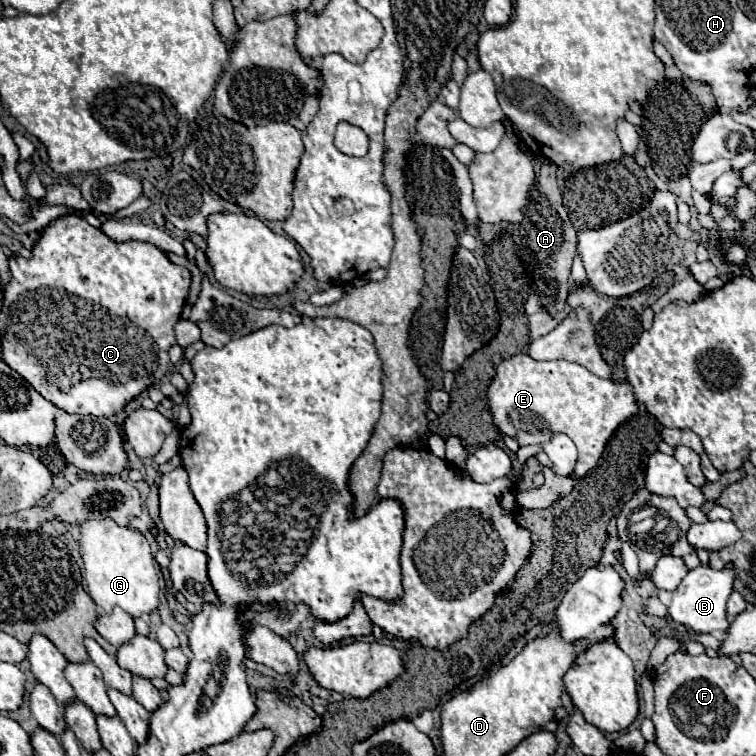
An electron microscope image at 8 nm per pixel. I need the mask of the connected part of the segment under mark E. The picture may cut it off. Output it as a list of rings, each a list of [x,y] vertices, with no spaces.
[[[527,353],[505,359],[487,391],[495,425],[521,445],[541,445],[553,433],[565,433],[579,449],[573,477],[583,479],[603,455],[613,431],[637,413],[633,387],[623,381],[607,381],[571,361],[535,361]]]

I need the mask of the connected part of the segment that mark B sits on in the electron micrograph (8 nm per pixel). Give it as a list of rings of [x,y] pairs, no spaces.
[[[725,563],[723,569],[713,569],[709,565],[701,565],[697,569],[691,569],[679,587],[673,591],[673,599],[669,605],[669,613],[677,623],[683,623],[695,631],[701,633],[717,633],[717,631],[727,631],[729,621],[727,621],[727,599],[733,591],[733,581],[735,581],[735,565]]]

